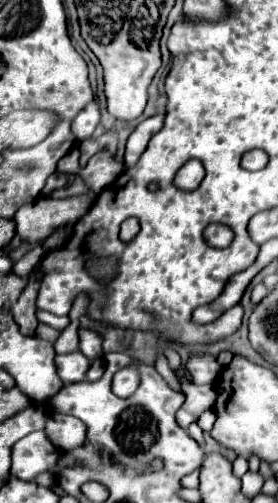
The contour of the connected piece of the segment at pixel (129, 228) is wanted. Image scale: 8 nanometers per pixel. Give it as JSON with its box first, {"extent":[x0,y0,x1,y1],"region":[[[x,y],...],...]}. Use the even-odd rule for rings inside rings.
{"extent":[119,217,140,242],"region":[[[131,217],[126,219],[120,226],[119,237],[124,242],[130,242],[140,231],[140,224],[137,218]]]}

